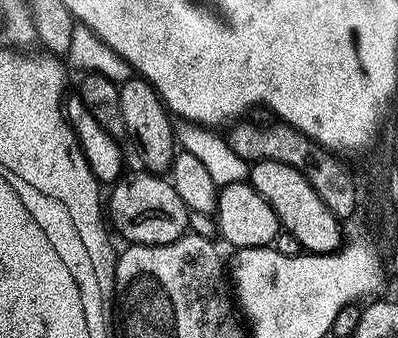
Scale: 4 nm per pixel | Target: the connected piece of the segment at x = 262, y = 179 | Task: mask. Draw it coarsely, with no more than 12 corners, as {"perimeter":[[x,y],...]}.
{"perimeter":[[260,158],[254,191],[305,253],[341,247],[341,221],[297,168]]}

